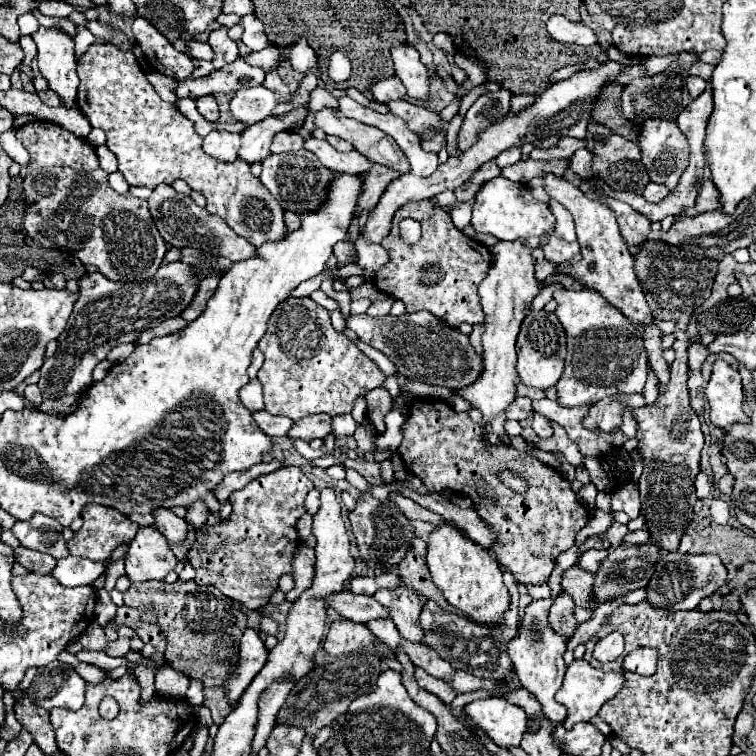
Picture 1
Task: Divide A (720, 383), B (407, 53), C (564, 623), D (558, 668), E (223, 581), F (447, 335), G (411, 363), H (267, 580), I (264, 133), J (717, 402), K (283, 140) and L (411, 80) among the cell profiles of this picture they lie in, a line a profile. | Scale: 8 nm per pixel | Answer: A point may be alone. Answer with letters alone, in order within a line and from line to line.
A J
B L
C
D
E H
F G
I
K

